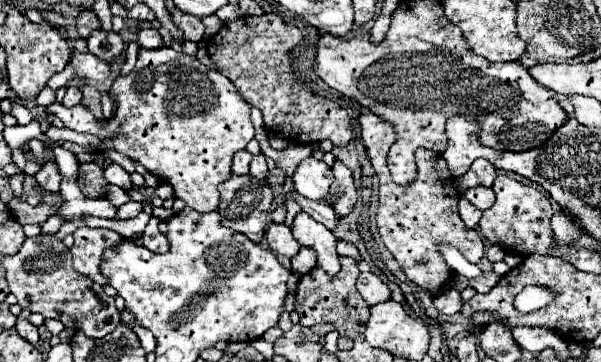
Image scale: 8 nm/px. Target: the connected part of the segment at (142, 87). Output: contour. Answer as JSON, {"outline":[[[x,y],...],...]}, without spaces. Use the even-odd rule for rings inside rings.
{"outline":[[[159,47],[139,49],[135,69],[129,75],[117,77],[113,81],[111,95],[117,99],[117,111],[105,125],[99,123],[83,105],[65,109],[61,103],[51,103],[45,111],[61,119],[67,129],[97,135],[103,141],[103,153],[107,151],[107,147],[113,147],[133,161],[141,163],[149,173],[159,177],[163,183],[169,183],[175,191],[175,197],[183,199],[187,207],[199,213],[215,211],[219,205],[217,185],[231,177],[233,155],[239,149],[245,149],[245,145],[255,135],[249,117],[251,105],[235,91],[235,85],[219,71],[201,65],[195,57],[177,53],[171,47]]]}

